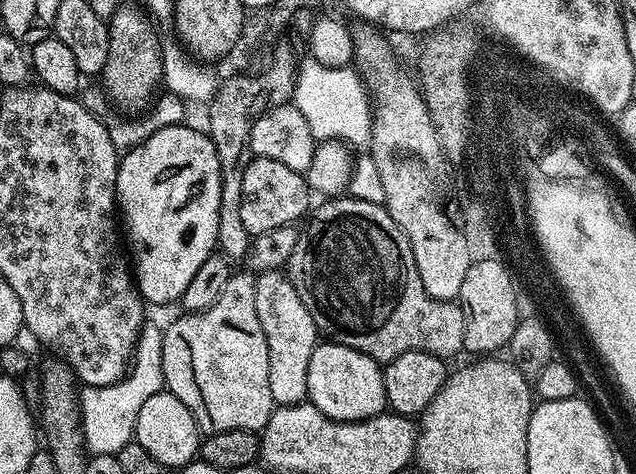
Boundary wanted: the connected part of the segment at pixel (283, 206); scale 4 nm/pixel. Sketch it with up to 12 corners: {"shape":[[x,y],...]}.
{"shape":[[253,156],[239,213],[249,235],[300,223],[305,174]]}

